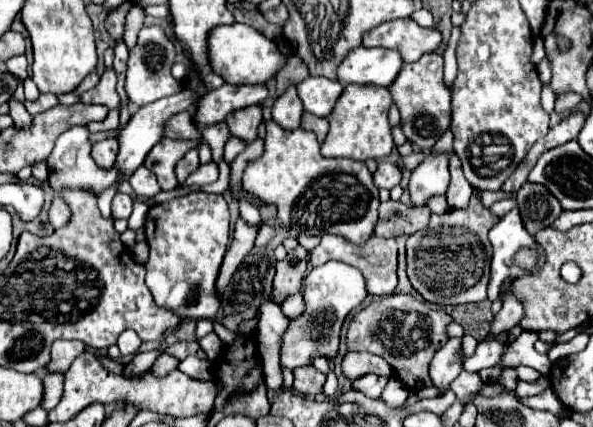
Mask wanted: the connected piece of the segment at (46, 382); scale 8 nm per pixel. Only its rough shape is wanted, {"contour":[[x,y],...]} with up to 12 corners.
{"contour":[[60,373],[42,375],[46,411],[54,409],[62,397],[64,377]]}

